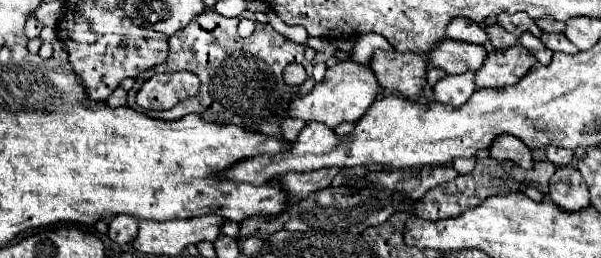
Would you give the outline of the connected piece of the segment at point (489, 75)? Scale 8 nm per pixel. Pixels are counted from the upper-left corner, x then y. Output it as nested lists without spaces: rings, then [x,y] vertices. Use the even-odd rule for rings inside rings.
[[[520,44],[506,50],[492,50],[484,66],[476,72],[476,88],[514,86],[534,64],[536,58]]]

